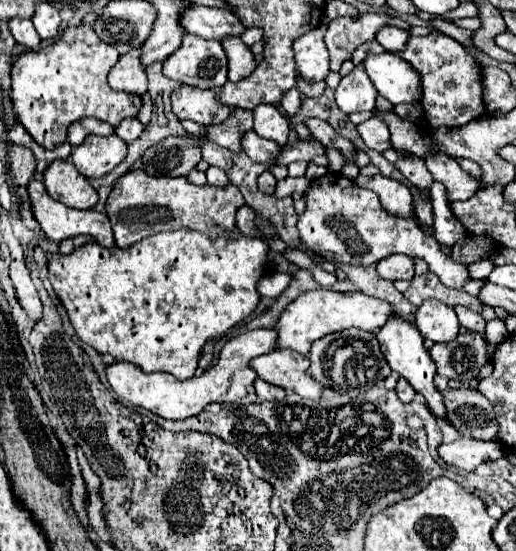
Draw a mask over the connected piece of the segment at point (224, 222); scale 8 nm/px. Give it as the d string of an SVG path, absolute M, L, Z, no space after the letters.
M138 169L122 175L116 181L106 201L106 215L110 217L116 245L124 249L148 235L180 227L200 229L212 239L216 239L222 233L222 229L230 229L236 225L234 215L242 205L242 193L232 183L228 183L226 187L198 187L188 183L186 177L150 177L142 169Z

